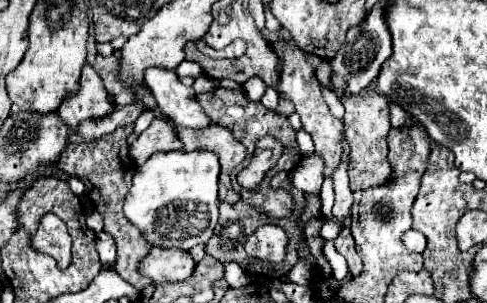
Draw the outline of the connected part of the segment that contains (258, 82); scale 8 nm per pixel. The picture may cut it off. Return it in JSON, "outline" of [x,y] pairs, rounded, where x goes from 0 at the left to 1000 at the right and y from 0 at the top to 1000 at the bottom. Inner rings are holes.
{"outline":[[[520,251],[520,257],[511,257],[503,277],[499,277],[499,290],[503,290],[503,304],[507,304],[507,317],[515,323],[515,330],[532,330],[540,310],[544,310],[544,277],[540,277],[540,264],[532,257],[532,251]]]}

